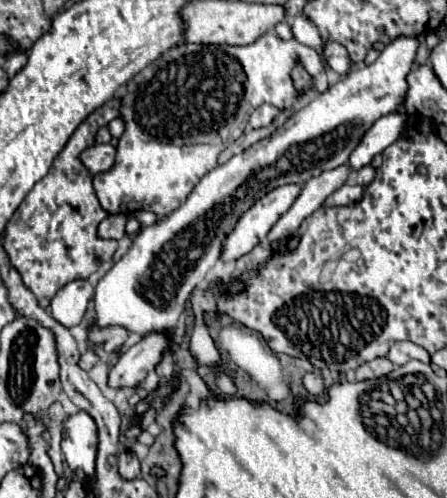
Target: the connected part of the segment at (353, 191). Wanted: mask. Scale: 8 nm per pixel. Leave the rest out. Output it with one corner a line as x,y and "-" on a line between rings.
345,183
343,187
339,187
335,193
331,193
325,199
325,207
337,207
337,205
353,205
361,199
363,187
361,185
349,185

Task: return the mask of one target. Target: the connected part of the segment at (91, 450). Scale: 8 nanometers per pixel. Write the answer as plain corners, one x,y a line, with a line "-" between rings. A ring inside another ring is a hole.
79,411
65,419
61,451
69,469
83,471
87,479
95,475
95,455
97,455
97,425
93,417

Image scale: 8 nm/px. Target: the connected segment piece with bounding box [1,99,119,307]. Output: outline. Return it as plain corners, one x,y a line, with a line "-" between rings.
119,99
107,101
75,129
63,151
55,157
49,173
35,183
23,199
1,237
11,265
21,273
23,283
37,295
39,305
43,307
49,307
61,287
75,279
87,279
103,263
111,261
119,245
117,241
97,237
97,225
107,217
107,213
103,213
95,197
91,173
79,161
79,153
87,145
95,143
97,129
115,117
119,117

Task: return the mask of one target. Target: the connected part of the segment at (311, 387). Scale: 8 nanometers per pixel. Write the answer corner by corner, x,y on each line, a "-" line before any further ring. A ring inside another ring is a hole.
307,373
303,383
305,383
305,389
311,395
319,395
319,397
325,395
325,381
323,381
323,377
319,373

